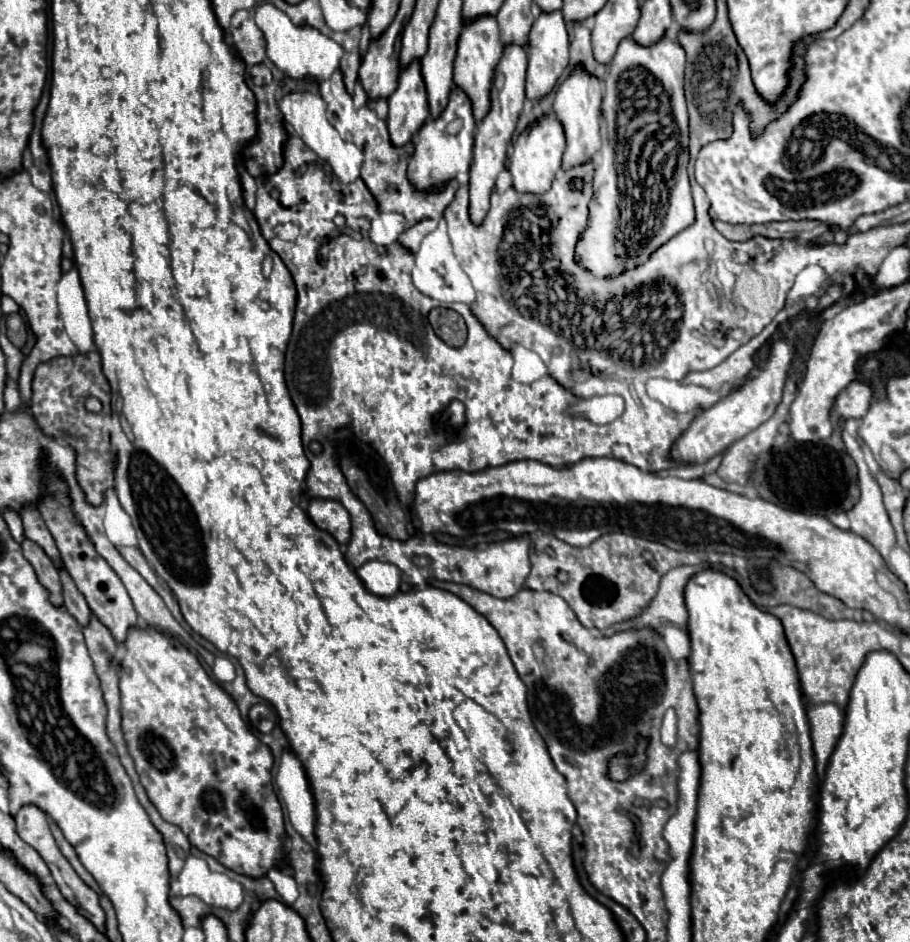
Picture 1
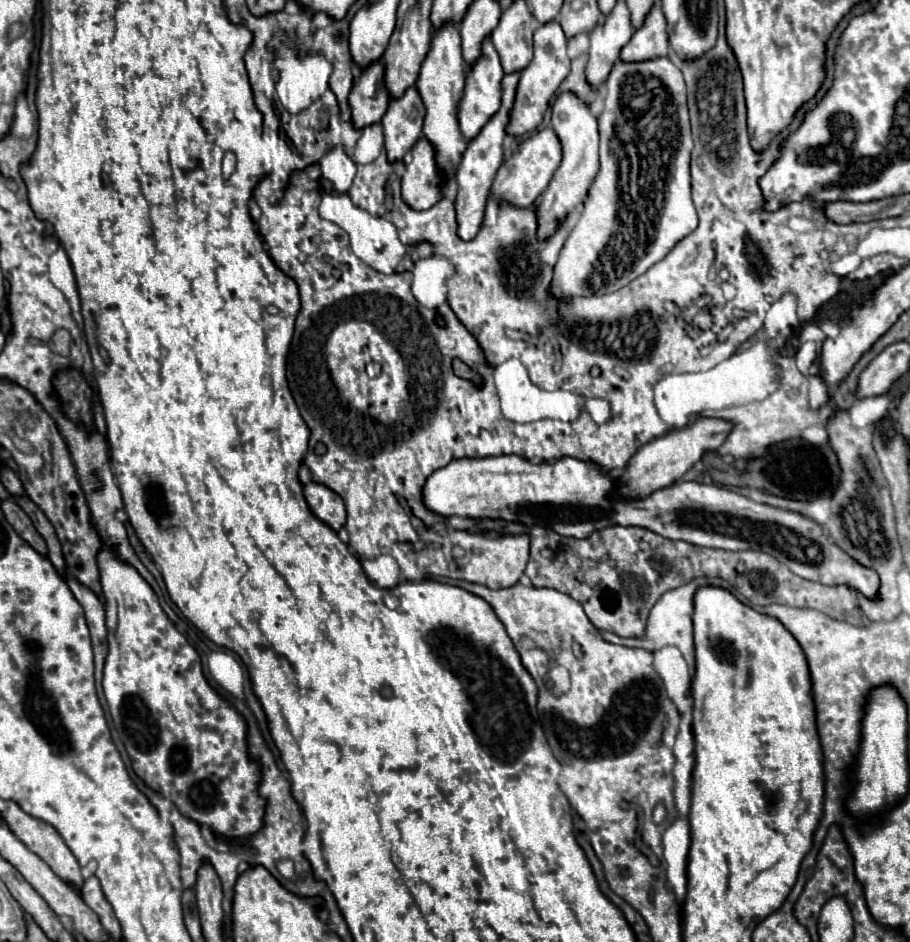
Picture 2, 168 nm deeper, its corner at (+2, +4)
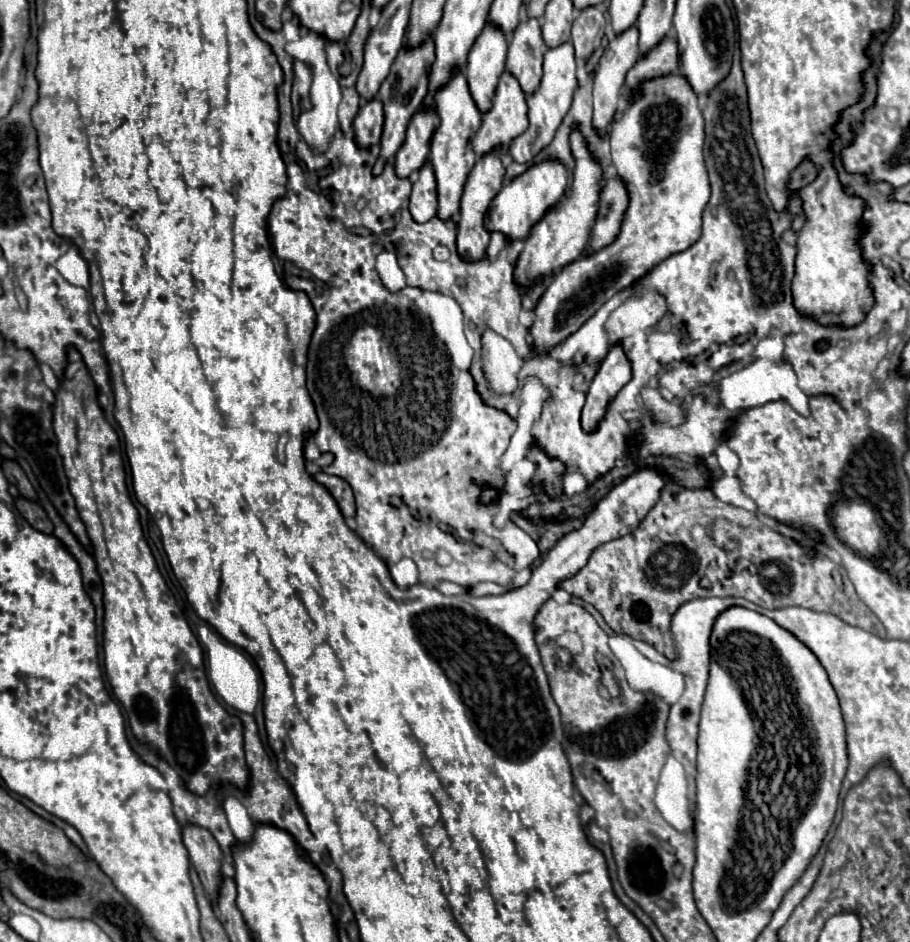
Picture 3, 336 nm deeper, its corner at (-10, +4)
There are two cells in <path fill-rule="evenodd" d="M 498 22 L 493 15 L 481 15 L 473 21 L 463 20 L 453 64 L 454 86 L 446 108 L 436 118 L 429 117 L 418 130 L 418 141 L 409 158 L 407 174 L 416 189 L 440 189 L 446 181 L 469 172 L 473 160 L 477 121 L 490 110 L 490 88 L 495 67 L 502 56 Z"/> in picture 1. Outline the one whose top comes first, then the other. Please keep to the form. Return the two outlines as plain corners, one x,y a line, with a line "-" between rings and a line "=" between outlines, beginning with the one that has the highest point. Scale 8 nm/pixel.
481,15
473,21
463,20
453,64
453,81
470,97
476,122
481,121
490,110
491,83
502,51
503,43
500,41
499,26
495,16
=
454,84
446,108
436,118
429,117
418,130
418,141
409,158
407,174
416,189
440,189
446,181
460,173
469,172
473,160
474,136
477,122
470,97

